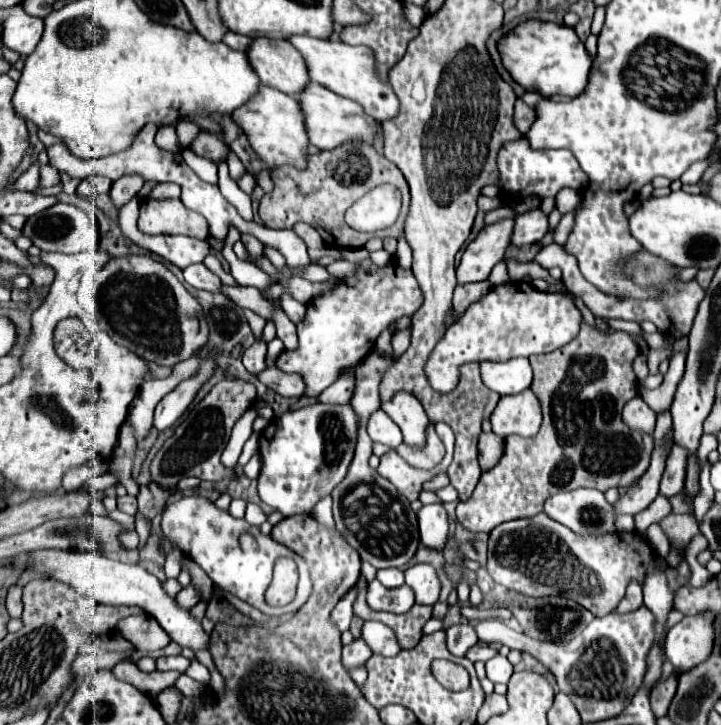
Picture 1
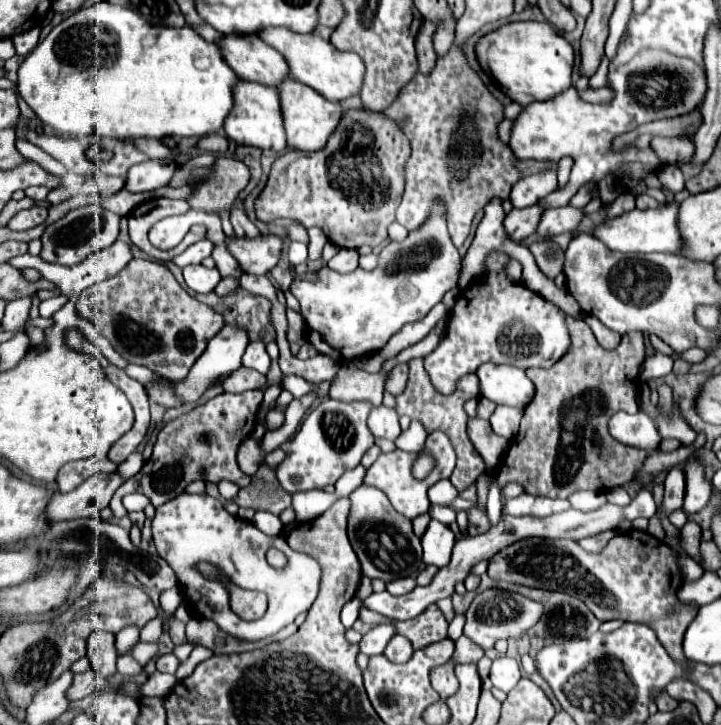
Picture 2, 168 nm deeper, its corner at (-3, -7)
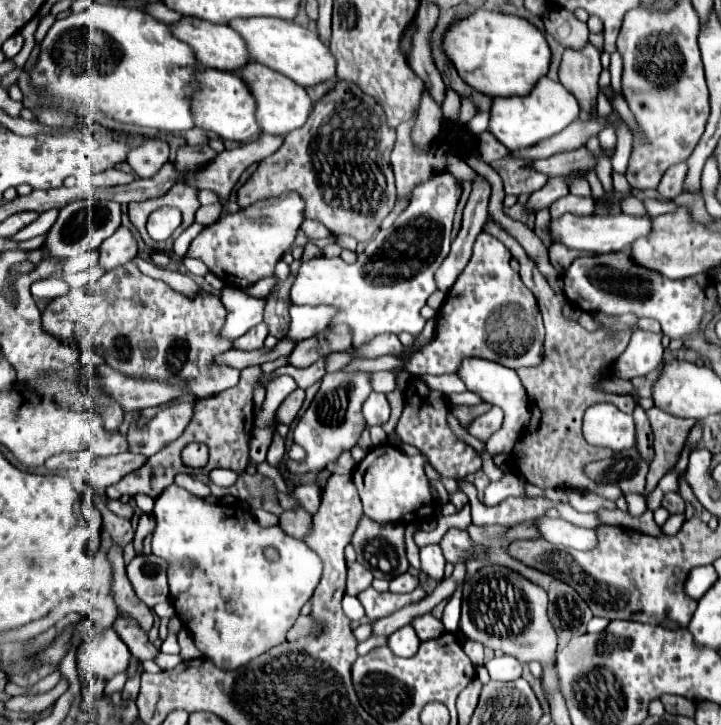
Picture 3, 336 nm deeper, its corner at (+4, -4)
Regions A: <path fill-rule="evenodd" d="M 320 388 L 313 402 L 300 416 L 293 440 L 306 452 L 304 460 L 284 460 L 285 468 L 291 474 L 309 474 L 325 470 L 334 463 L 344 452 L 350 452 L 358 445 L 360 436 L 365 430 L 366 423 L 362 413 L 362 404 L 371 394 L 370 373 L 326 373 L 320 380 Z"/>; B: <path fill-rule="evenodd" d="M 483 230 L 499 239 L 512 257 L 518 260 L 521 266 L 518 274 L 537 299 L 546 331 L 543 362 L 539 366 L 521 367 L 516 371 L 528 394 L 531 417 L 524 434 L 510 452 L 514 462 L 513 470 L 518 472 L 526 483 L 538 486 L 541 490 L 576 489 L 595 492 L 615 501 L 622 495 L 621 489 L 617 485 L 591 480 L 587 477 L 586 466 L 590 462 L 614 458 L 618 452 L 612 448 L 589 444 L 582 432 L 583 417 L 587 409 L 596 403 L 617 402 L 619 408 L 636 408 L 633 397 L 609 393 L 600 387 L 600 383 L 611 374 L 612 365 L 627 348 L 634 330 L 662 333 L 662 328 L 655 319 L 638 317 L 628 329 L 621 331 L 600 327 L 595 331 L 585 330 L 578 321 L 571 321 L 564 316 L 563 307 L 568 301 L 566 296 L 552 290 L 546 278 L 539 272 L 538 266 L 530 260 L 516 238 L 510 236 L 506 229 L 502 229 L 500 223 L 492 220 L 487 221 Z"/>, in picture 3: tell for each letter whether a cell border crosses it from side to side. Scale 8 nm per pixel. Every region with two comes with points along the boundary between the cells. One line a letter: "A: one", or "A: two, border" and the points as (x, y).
A: one
B: one

